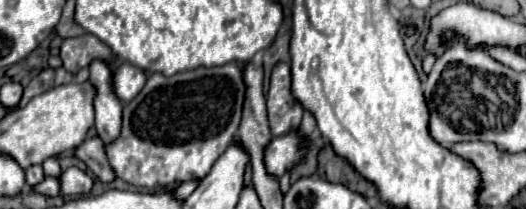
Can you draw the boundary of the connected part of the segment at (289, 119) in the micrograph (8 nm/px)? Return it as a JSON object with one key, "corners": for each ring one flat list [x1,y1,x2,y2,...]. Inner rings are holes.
{"corners":[[278,63,274,67,270,89,266,95,266,107,268,107,270,131,274,135,282,135,290,129,298,129,304,109,300,101,292,95,292,75,288,63]]}

